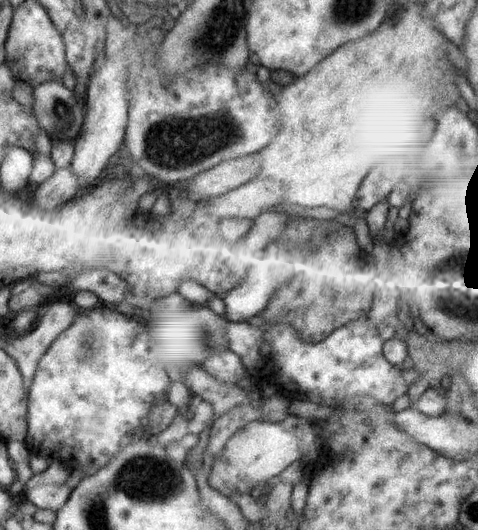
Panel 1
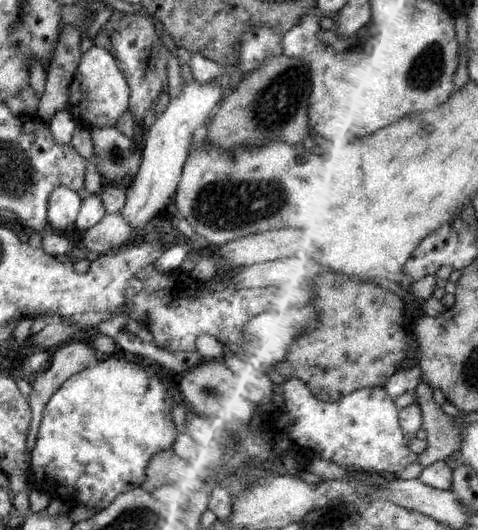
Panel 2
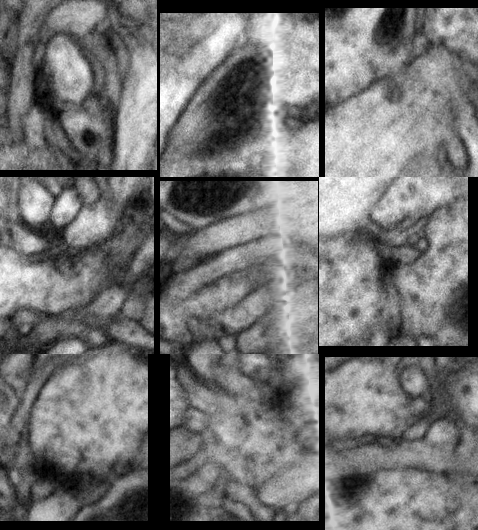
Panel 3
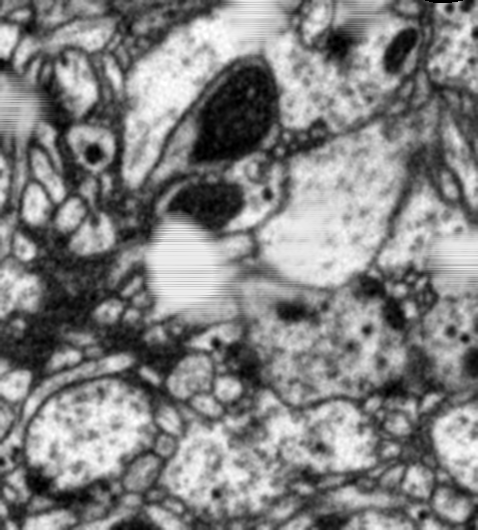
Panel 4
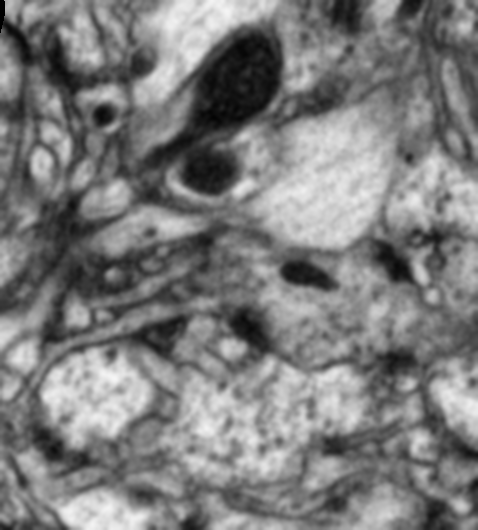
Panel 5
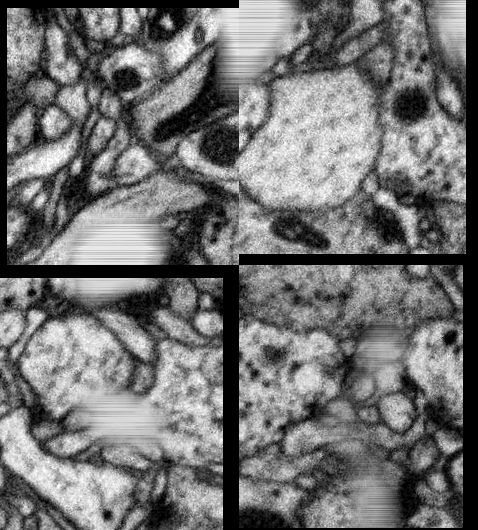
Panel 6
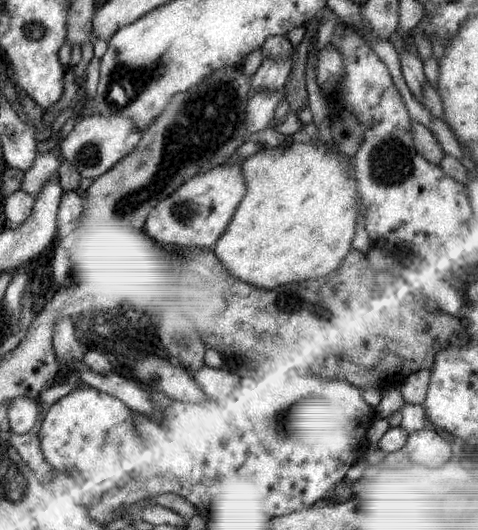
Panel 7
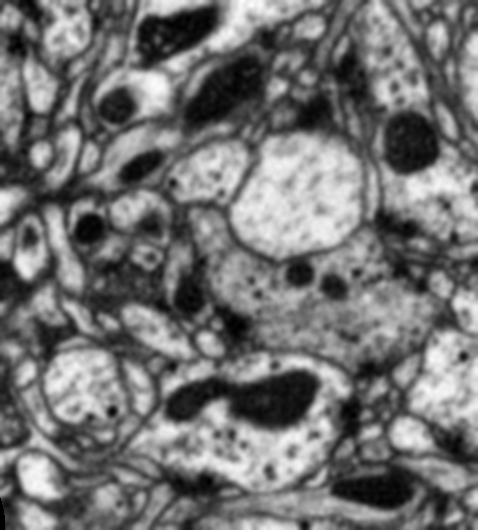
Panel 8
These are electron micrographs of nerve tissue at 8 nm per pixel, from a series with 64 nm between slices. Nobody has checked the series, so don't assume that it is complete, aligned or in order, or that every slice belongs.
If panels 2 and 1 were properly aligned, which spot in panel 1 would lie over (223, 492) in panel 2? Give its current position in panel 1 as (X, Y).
(217, 446)

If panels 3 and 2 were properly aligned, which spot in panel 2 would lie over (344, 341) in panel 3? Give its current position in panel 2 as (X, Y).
(361, 387)

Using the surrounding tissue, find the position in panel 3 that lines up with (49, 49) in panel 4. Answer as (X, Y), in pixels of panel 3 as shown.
(39, 34)

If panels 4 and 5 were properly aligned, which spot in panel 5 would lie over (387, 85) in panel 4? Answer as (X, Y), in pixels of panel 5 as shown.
(394, 48)

